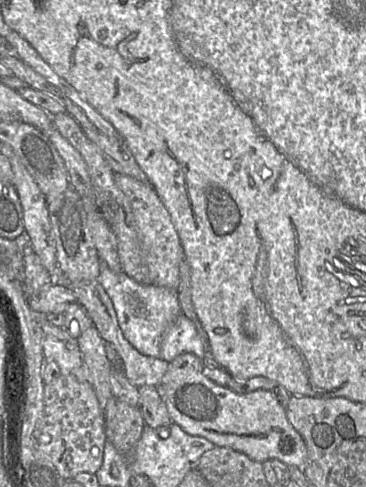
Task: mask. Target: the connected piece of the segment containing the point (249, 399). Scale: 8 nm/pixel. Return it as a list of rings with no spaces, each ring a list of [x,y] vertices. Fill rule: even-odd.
[[[184,353],[169,362],[159,386],[173,423],[192,436],[204,437],[215,446],[246,454],[257,462],[278,459],[287,466],[303,469],[307,448],[302,436],[287,419],[287,410],[275,393],[256,390],[238,394],[203,375],[204,364],[193,353]]]

